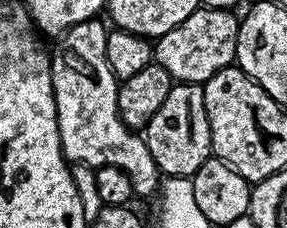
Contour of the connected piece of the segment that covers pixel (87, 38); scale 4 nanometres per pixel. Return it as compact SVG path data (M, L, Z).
M102 20L82 21L68 29L50 50L53 95L57 103L57 127L61 135L63 155L79 165L112 165L121 167L135 188L135 197L147 197L161 184L161 174L146 140L132 131L121 119L117 107L120 80L113 75L105 55L105 39L109 32Z

